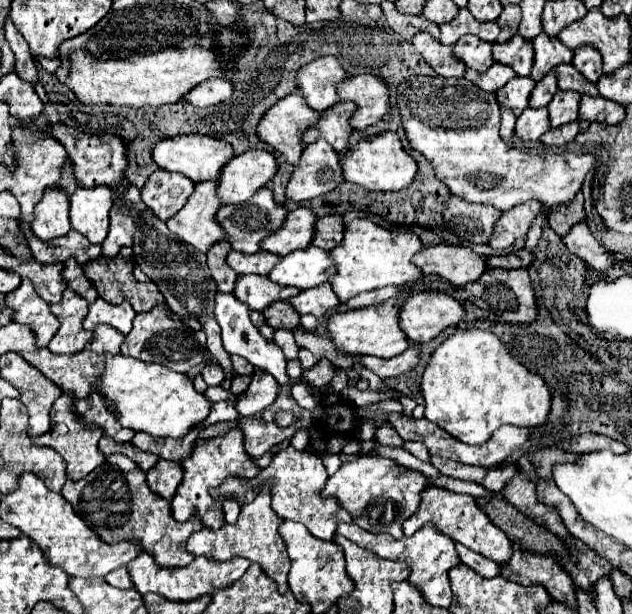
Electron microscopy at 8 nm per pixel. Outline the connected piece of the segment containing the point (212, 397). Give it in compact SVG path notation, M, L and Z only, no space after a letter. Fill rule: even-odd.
M217 385L217 387L207 387L205 389L205 395L207 395L207 399L211 401L211 403L217 403L217 401L229 401L229 403L237 403L237 395L233 395L229 389L225 389L225 387L221 387L221 385Z

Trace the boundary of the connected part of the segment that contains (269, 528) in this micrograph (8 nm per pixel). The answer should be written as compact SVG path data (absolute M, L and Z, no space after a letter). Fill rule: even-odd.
M261 491L251 503L241 505L241 513L237 523L229 525L225 523L219 531L209 531L209 527L203 527L201 531L195 531L189 541L187 541L187 549L193 555L207 555L219 561L227 561L235 555L247 557L249 561L257 561L263 571L277 581L279 591L287 591L287 571L289 571L289 557L285 551L285 543L279 535L279 525L283 523L283 519L271 509L271 499L269 499L269 491Z

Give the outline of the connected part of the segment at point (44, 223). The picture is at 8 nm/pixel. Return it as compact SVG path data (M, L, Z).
M47 187L33 213L35 219L31 221L31 229L41 241L57 239L61 235L67 235L71 229L69 197L67 191L61 187Z

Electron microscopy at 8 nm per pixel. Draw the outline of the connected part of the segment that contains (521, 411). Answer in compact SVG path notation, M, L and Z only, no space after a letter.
M481 329L453 333L435 349L423 373L421 391L425 399L425 417L431 423L445 429L455 439L461 439L463 443L469 443L469 445L485 443L493 435L493 431L505 423L515 427L529 427L529 429L547 423L547 415L553 399L541 375L527 371L523 363L517 363L517 359L509 355L509 349L497 339L497 335Z

